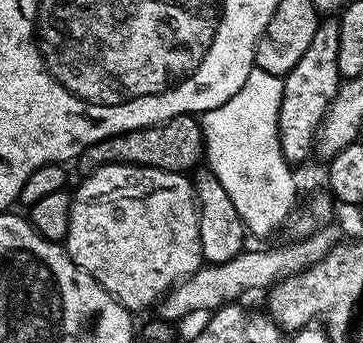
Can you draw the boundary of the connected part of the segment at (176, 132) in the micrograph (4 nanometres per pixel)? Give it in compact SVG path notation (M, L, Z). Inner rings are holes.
M180 115L168 119L165 123L156 123L153 127L140 127L134 131L107 137L83 149L83 153L75 160L75 166L81 170L82 176L90 175L92 171L103 165L135 165L189 173L198 166L197 162L202 162L204 159L205 138L201 132L200 122L192 115Z

